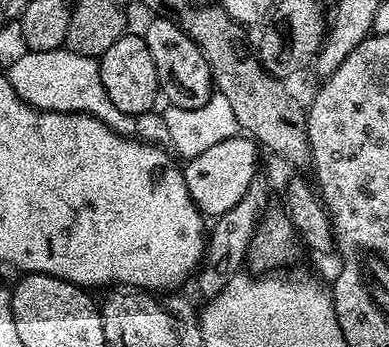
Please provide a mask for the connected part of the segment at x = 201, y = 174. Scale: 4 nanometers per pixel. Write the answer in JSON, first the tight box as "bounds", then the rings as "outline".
{"bounds":[184,133,259,217],"outline":[[[239,133],[227,141],[219,141],[219,145],[199,153],[199,157],[184,164],[187,189],[202,215],[216,217],[239,205],[243,193],[247,193],[247,185],[251,185],[251,181],[258,178],[257,151],[259,152],[258,144]]]}

